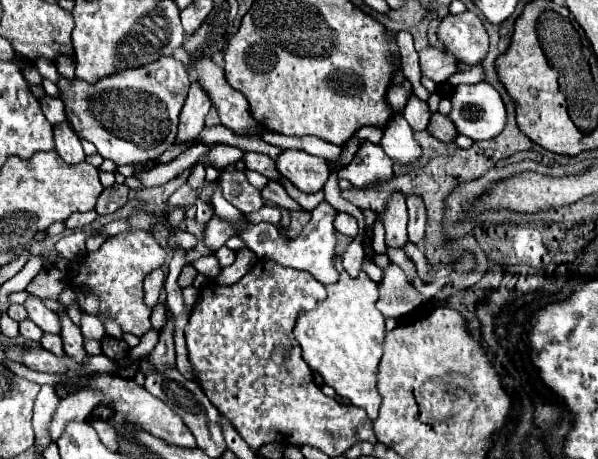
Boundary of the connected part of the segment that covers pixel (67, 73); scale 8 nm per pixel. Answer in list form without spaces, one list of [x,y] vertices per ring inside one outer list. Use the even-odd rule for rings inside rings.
[[[58,58],[56,66],[58,66],[58,74],[66,80],[74,80],[74,58]]]

